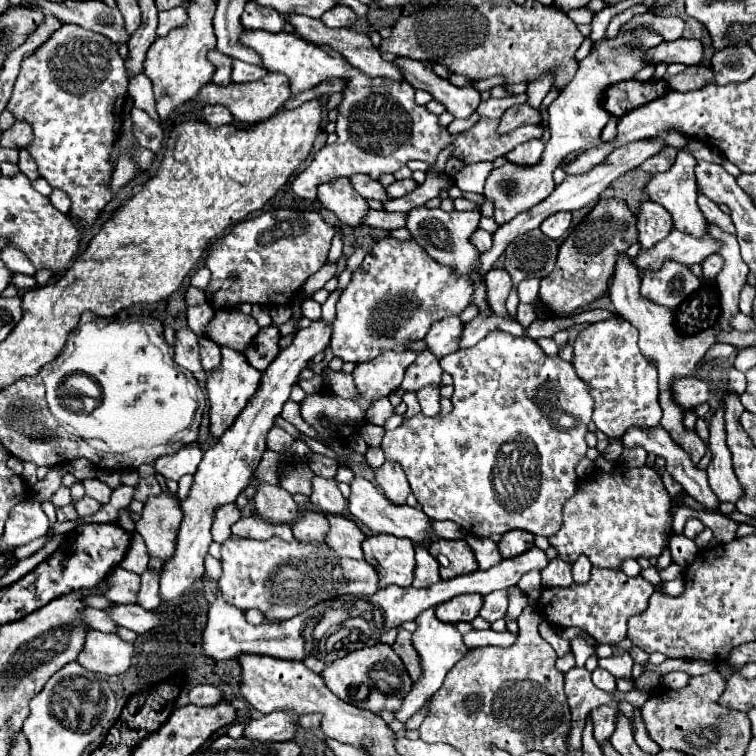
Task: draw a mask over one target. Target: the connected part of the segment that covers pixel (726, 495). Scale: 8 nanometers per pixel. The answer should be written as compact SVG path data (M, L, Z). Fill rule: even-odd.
M722 405L718 407L716 415L712 417L710 425L710 449L712 449L712 461L706 469L708 481L712 491L720 501L736 503L744 495L744 489L740 487L734 471L732 471L732 459L730 451L726 447L726 431L724 431L724 411Z

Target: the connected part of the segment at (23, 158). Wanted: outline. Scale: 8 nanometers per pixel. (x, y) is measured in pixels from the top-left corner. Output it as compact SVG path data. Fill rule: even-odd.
M22 149L22 151L20 151L18 167L20 167L20 171L22 171L30 181L36 181L36 179L40 177L40 175L38 175L38 169L36 169L36 163L32 161L32 157L30 157L30 153L28 153L26 149Z

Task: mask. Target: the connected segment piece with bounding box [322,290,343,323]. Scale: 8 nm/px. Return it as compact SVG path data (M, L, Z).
M343 290L332 292L327 301L322 305L322 319L325 323L332 323L336 318L336 303Z

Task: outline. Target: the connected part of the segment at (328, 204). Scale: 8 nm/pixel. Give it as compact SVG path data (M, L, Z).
M348 177L322 183L318 187L318 201L348 227L360 227L364 223L364 215L370 211L368 201L352 189Z

